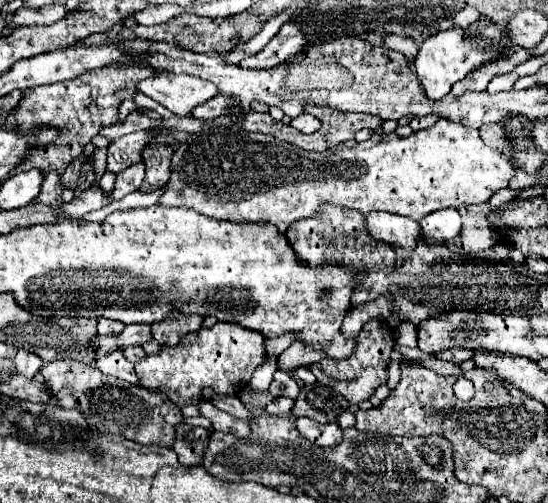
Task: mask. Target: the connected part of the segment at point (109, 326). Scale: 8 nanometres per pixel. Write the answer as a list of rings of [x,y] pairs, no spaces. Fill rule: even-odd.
[[[98,319],[98,333],[110,335],[110,333],[120,333],[124,327],[122,321],[112,321],[112,319]]]

